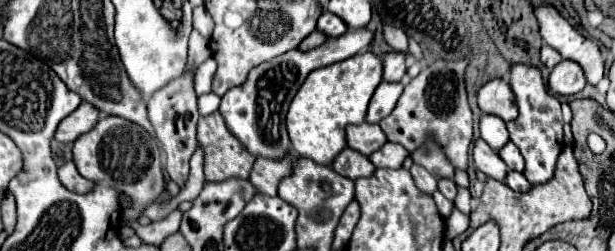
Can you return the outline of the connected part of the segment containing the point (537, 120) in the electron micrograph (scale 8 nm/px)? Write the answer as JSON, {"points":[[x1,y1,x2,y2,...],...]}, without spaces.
{"points":[[513,65,511,67,511,79,509,85,515,93,515,101,519,105,519,117,515,121,507,123,509,139,519,147,523,159,525,159,525,171,523,175,529,179,531,185,547,183,553,177,557,157,563,149,563,117,561,117,561,103,557,97,553,97,543,79,541,71,533,65]]}

